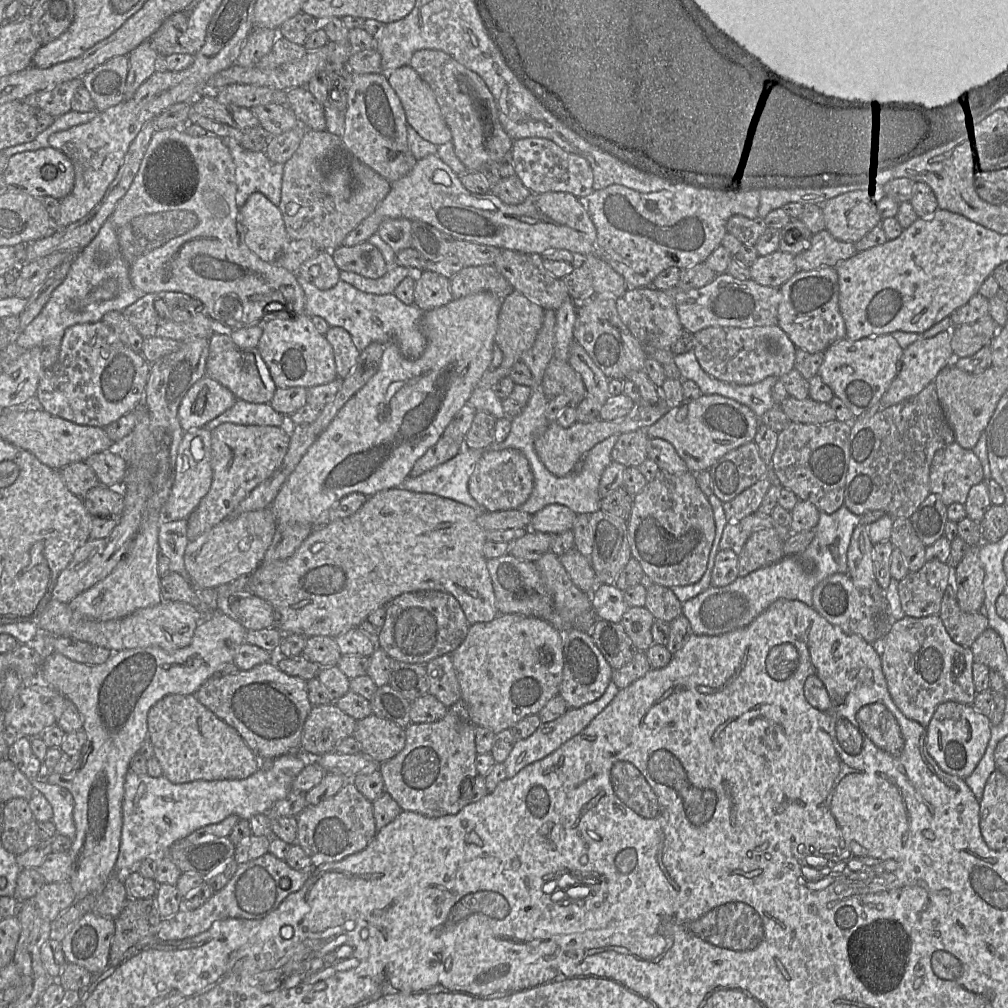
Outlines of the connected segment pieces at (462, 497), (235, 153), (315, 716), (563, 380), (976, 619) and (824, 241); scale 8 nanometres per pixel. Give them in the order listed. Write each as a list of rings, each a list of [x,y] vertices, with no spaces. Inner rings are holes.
[[[463,447],[454,457],[439,464],[433,469],[426,471],[416,477],[408,476],[399,487],[403,487],[404,489],[414,492],[437,494],[439,496],[450,498],[470,506],[477,511],[484,511],[481,509],[476,500],[471,496],[468,490],[469,478],[484,450],[485,449]]]
[[[222,137],[236,167],[236,203],[240,209],[252,193],[264,194],[274,205],[281,199],[284,164],[271,161],[265,152],[243,148],[235,139]]]
[[[335,703],[313,706],[302,732],[301,752],[312,758],[336,752],[337,745],[353,735],[356,720]]]
[[[554,357],[545,369],[541,387],[547,398],[564,394],[569,396],[570,403],[575,405],[587,395],[581,375],[568,361],[561,361]]]
[[[955,568],[950,569],[949,584],[944,593],[939,617],[957,644],[971,648],[974,641],[989,628],[987,616],[963,612],[957,600]]]
[[[823,229],[812,236],[808,249],[795,256],[795,263],[798,271],[835,267],[857,253],[855,243],[839,241]]]

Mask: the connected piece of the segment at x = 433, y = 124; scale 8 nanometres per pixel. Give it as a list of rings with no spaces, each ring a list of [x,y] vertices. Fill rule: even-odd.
[[[412,67],[395,69],[387,79],[401,101],[407,122],[423,139],[437,146],[451,141],[434,92]]]

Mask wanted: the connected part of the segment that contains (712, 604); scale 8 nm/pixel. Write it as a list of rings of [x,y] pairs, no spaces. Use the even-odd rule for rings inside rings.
[[[845,505],[831,514],[820,512],[815,536],[803,552],[784,556],[778,562],[739,576],[726,586],[710,586],[682,603],[682,614],[689,620],[692,634],[718,636],[743,628],[779,599],[798,600],[812,606],[813,589],[818,583],[833,574],[848,574],[848,548],[852,534],[860,524],[860,516]]]

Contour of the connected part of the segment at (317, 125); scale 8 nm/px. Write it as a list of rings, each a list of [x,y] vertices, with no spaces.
[[[305,86],[286,90],[286,106],[305,128],[326,130],[324,105],[319,103]]]

